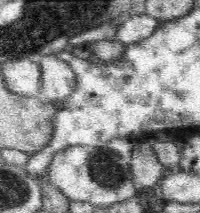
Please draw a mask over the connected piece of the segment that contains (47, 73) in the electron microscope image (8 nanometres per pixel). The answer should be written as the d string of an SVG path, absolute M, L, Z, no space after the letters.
M54 54L39 61L41 71L40 95L47 101L64 100L76 87L76 74L70 66Z

